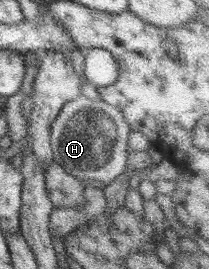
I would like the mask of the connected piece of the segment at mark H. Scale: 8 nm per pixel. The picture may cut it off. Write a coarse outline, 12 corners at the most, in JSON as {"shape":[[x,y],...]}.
{"shape":[[82,94],[51,129],[54,161],[108,184],[128,170],[132,129]]}

